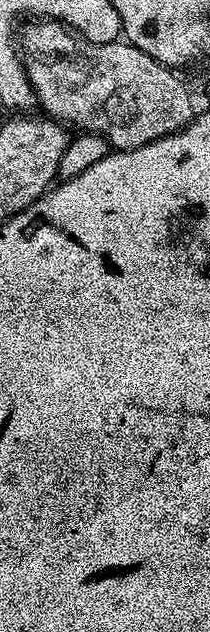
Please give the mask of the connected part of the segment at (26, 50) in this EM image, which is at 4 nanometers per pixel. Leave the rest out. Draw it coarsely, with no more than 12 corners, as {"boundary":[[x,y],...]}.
{"boundary":[[18,32],[36,100],[128,151],[182,131],[191,91],[126,41]]}

